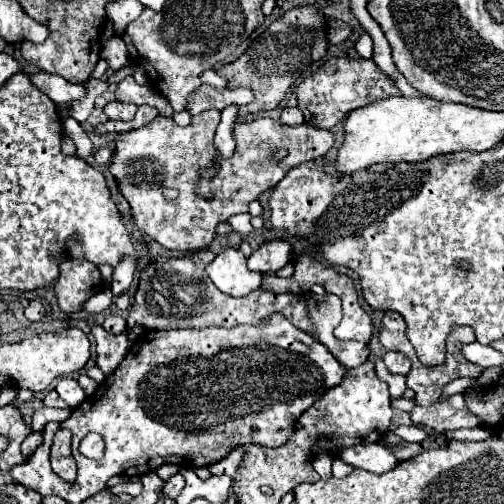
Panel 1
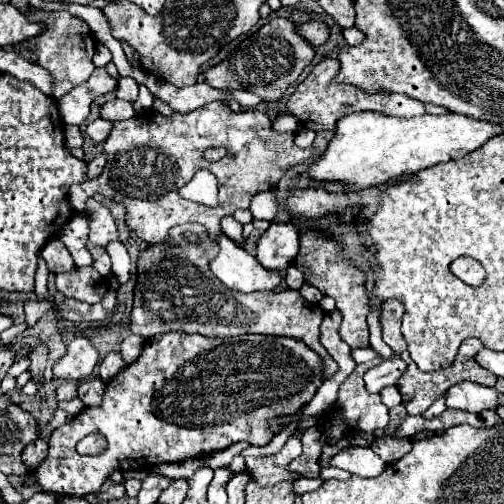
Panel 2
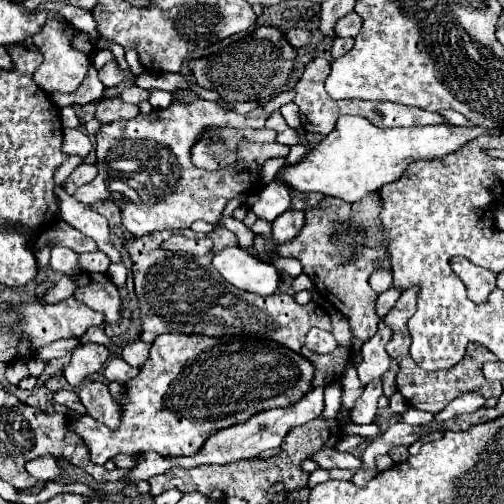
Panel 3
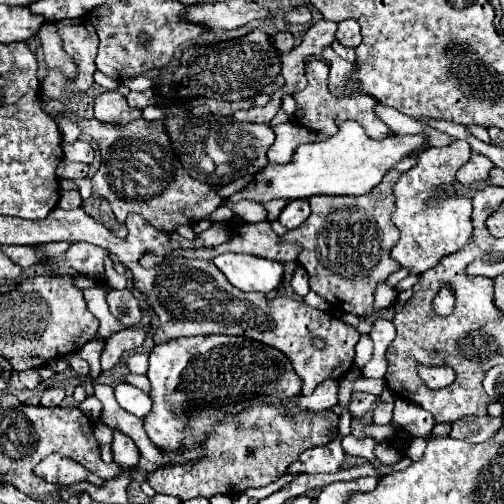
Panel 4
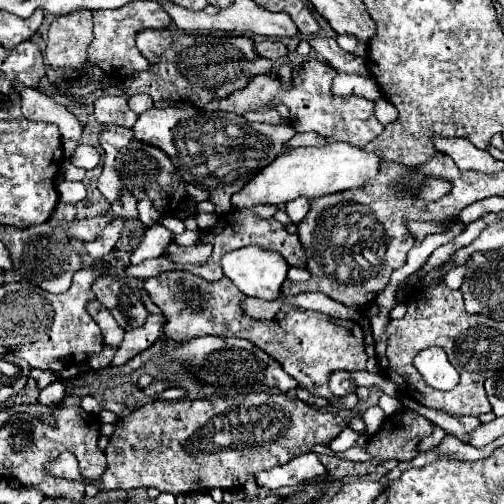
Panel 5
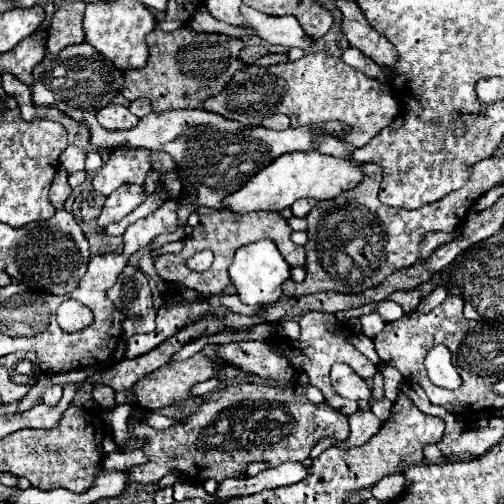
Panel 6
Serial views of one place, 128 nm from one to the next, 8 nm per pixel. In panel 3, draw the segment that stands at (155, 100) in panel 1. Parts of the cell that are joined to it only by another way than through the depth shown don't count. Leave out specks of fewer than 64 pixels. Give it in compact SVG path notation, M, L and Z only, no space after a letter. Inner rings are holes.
M128 86L128 88L122 90L120 98L128 104L140 104L142 100L148 100L148 90L142 90L138 86Z

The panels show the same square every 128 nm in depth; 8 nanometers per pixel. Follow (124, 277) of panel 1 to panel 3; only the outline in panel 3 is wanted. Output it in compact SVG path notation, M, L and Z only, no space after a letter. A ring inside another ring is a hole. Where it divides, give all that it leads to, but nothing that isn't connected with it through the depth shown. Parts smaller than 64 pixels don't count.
M56 188L56 194L60 198L60 218L70 222L82 234L94 238L98 248L110 258L112 264L122 262L122 254L112 242L108 220L104 216L100 216L98 212L94 212L92 208L86 208L80 202L72 200L72 196L64 188Z

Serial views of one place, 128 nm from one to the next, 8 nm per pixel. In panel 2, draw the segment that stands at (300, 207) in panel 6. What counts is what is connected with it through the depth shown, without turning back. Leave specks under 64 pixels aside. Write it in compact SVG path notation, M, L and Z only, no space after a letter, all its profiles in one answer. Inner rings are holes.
M270 224L258 240L256 258L264 268L282 272L294 264L298 244L298 230L292 224Z

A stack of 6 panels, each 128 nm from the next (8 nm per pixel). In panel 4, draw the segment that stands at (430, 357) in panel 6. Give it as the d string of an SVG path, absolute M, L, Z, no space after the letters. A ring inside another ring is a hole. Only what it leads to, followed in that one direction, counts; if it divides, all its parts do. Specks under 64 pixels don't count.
M418 366L418 374L430 389L442 389L456 378L455 372L448 366Z

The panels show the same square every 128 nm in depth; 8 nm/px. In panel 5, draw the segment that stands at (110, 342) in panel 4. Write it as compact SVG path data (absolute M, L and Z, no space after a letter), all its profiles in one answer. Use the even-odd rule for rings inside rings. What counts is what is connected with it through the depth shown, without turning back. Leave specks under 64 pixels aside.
M156 314L156 316L148 316L148 320L140 326L140 328L132 328L132 330L126 330L124 334L124 340L122 344L118 346L110 366L122 366L126 364L130 358L134 358L136 354L144 352L146 348L150 348L158 336L160 336L160 324L164 324L164 316L162 314Z

